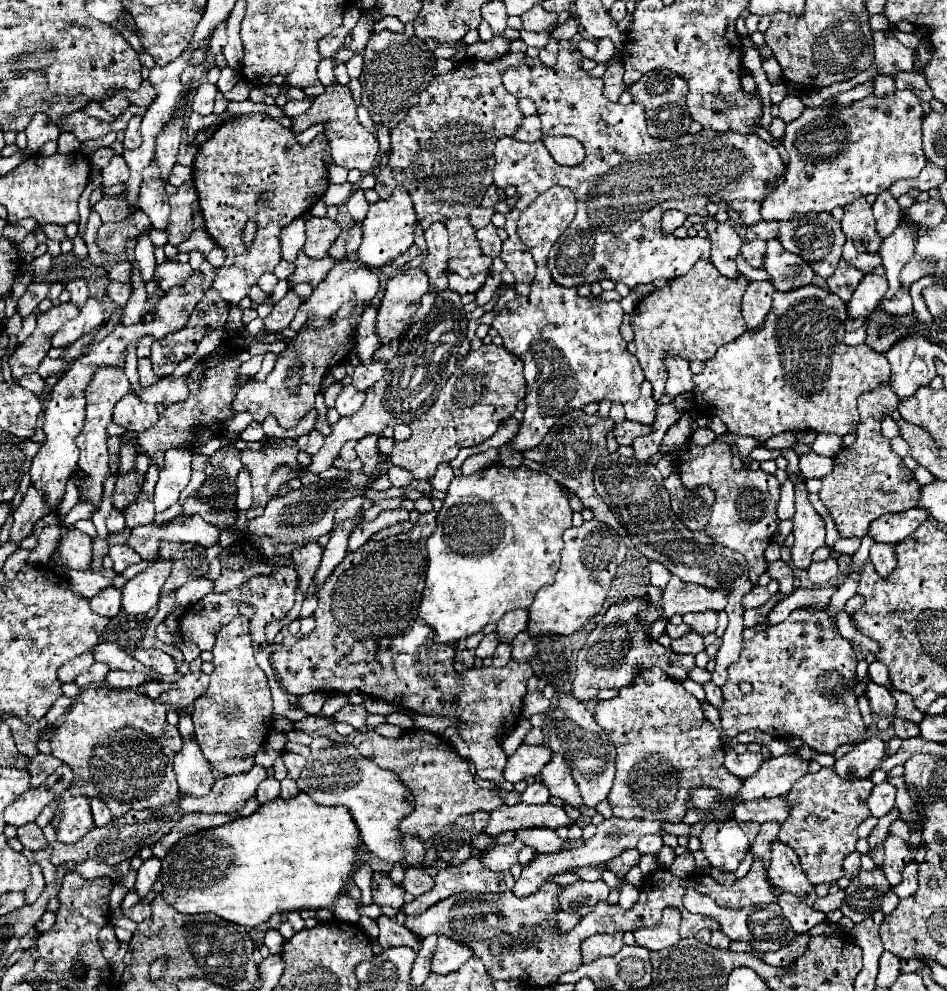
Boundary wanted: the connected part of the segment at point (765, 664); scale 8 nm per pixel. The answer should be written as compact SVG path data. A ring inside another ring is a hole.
M795 610L785 622L759 630L751 642L743 642L741 656L731 664L729 680L721 686L725 704L719 710L723 728L737 728L741 732L757 728L773 738L791 738L799 736L811 750L819 754L833 754L845 742L861 742L865 738L865 724L857 706L855 690L855 650L853 646L837 632L833 620L827 612L809 612ZM749 682L753 686L751 694L741 694L739 684Z

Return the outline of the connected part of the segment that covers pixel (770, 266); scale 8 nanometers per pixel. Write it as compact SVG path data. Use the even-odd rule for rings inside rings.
M777 238L767 242L763 270L767 274L771 274L771 278L773 278L771 282L781 292L795 290L799 286L807 286L815 278L815 272L811 270L811 266L805 260L801 260L799 256L785 252L785 248L779 244Z

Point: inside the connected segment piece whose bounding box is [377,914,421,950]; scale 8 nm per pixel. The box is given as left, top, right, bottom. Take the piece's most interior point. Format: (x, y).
(391, 932)

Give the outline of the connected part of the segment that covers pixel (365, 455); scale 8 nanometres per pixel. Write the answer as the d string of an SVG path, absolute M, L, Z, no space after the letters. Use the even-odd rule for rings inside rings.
M365 436L355 444L355 454L363 462L363 472L370 474L379 460L379 448L377 448L377 436Z

